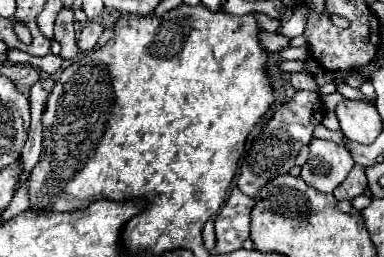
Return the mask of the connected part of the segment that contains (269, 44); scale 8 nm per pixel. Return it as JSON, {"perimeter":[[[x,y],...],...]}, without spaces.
{"perimeter":[[[262,30],[259,34],[261,45],[270,53],[277,53],[289,46],[290,38]]]}

